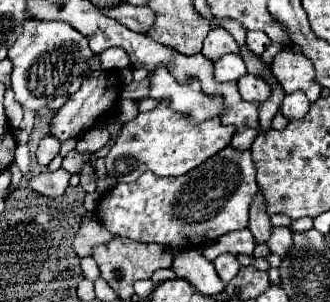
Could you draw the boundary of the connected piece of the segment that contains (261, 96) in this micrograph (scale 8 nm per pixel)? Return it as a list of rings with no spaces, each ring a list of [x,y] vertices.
[[[246,74],[244,78],[240,78],[238,88],[240,88],[242,98],[248,100],[248,102],[264,102],[272,92],[270,86],[264,80],[260,80],[260,78],[252,76],[252,74]]]

